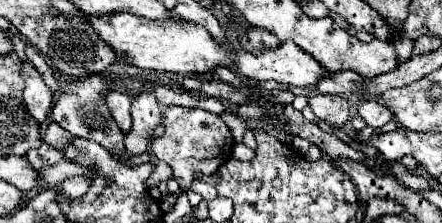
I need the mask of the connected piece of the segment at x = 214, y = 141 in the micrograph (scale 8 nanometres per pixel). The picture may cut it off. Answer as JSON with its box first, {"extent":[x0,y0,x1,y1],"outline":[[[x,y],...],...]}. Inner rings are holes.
{"extent":[150,106,232,188],"outline":[[[170,106],[164,112],[162,124],[164,136],[154,138],[150,150],[158,160],[166,162],[174,170],[174,180],[178,180],[180,188],[188,188],[198,172],[214,174],[232,156],[232,132],[218,114],[212,114],[204,108]]]}

